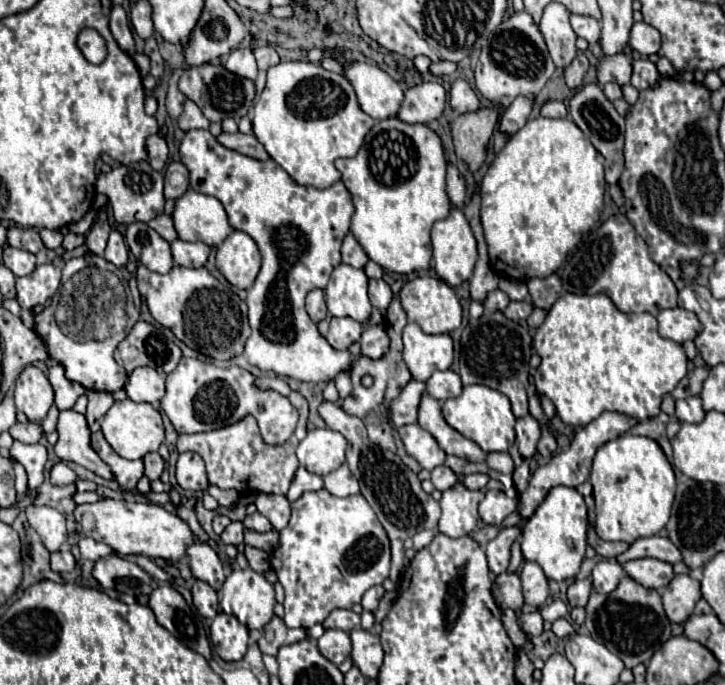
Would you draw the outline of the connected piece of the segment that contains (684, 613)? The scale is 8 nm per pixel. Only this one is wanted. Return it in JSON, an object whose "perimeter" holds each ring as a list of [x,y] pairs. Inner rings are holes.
{"perimeter":[[[676,574],[672,582],[662,590],[664,610],[670,622],[686,622],[694,610],[694,604],[702,598],[700,582],[688,574]]]}

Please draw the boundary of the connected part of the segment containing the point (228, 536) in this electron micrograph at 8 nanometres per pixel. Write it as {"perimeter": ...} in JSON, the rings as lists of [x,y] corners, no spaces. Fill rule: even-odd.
{"perimeter":[[[230,522],[226,526],[226,530],[220,534],[220,538],[224,544],[234,544],[234,546],[242,544],[244,542],[244,524],[242,522]]]}

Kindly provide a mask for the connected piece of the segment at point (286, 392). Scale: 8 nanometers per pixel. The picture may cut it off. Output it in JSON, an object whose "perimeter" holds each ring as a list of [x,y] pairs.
{"perimeter":[[[260,376],[256,382],[254,382],[258,388],[266,388],[266,390],[276,390],[280,392],[282,396],[290,396],[292,390],[288,388],[288,384],[284,384],[280,378],[268,378],[268,376]]]}

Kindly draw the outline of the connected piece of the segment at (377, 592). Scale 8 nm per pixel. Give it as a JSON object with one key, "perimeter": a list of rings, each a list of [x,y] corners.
{"perimeter":[[[372,586],[370,590],[366,590],[366,594],[362,596],[362,608],[364,610],[370,610],[370,612],[374,612],[376,608],[378,608],[378,602],[380,602],[380,598],[384,596],[384,590],[382,590],[382,586]]]}

